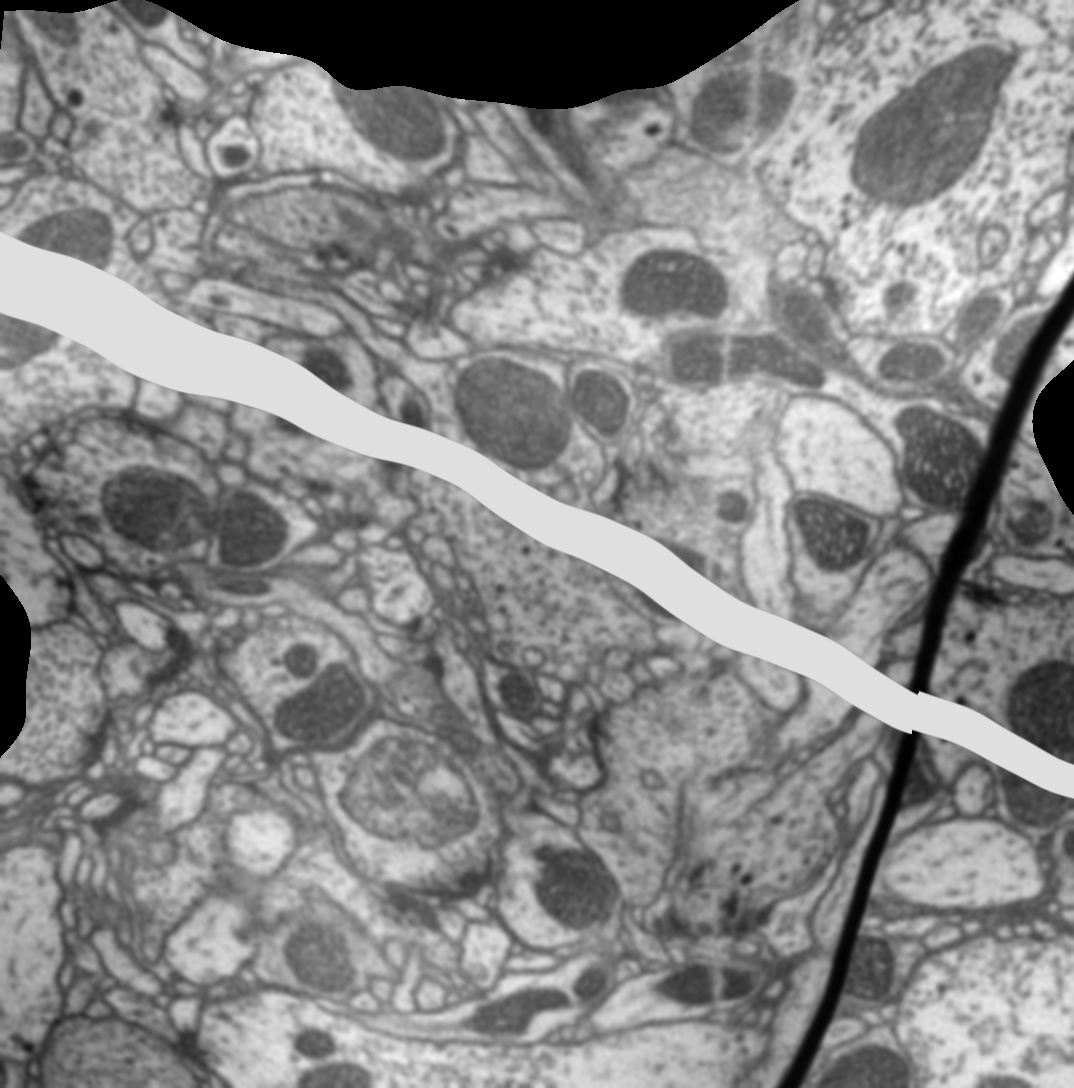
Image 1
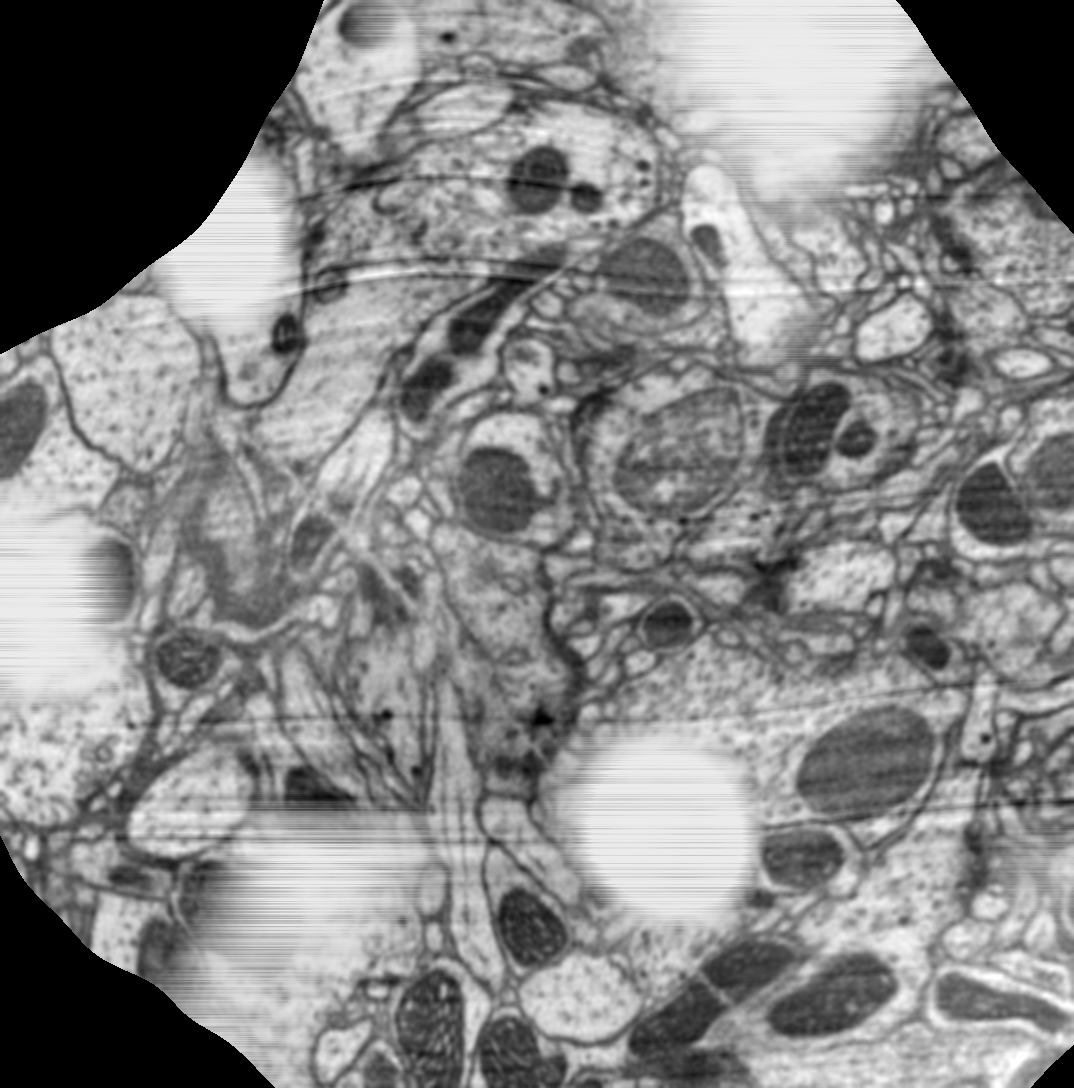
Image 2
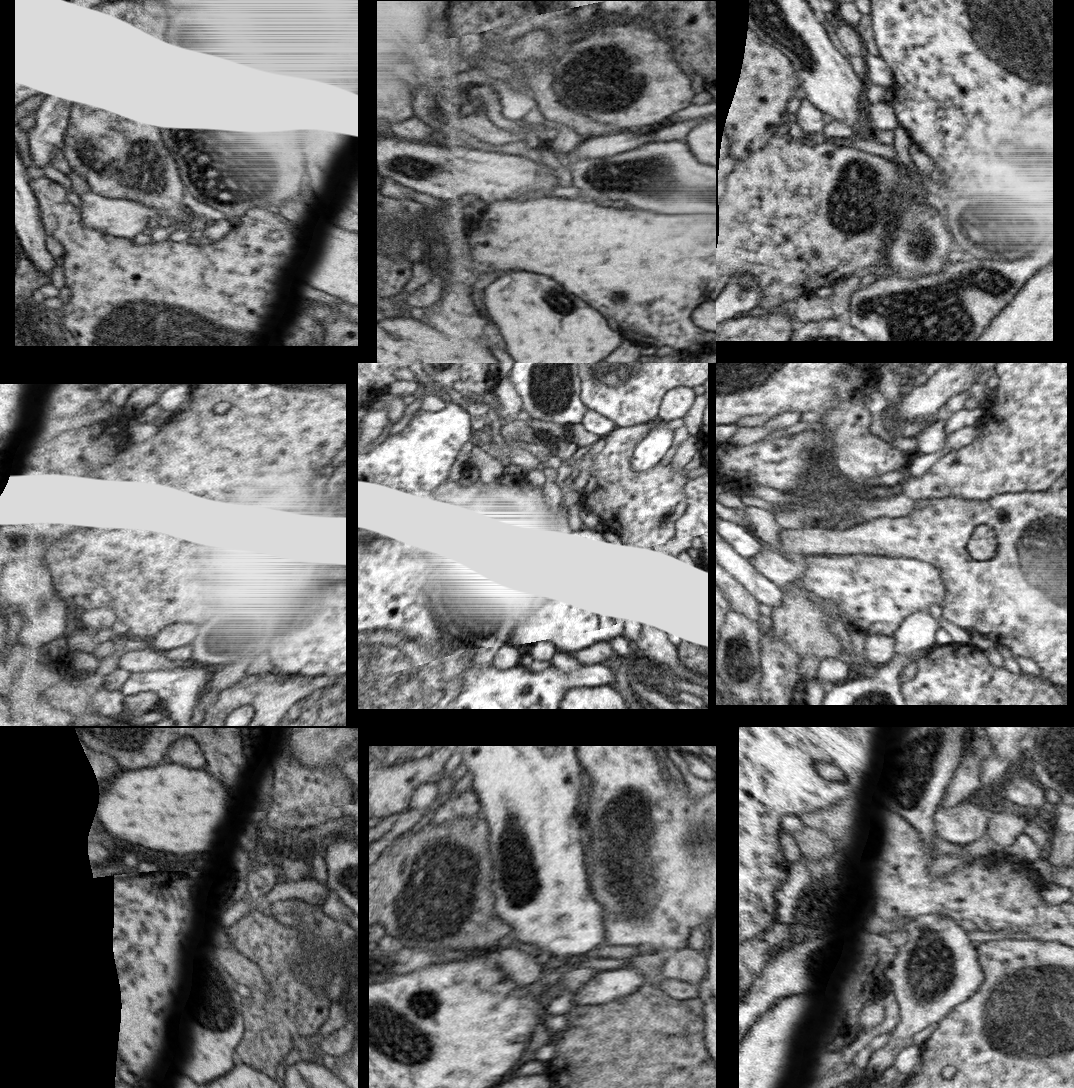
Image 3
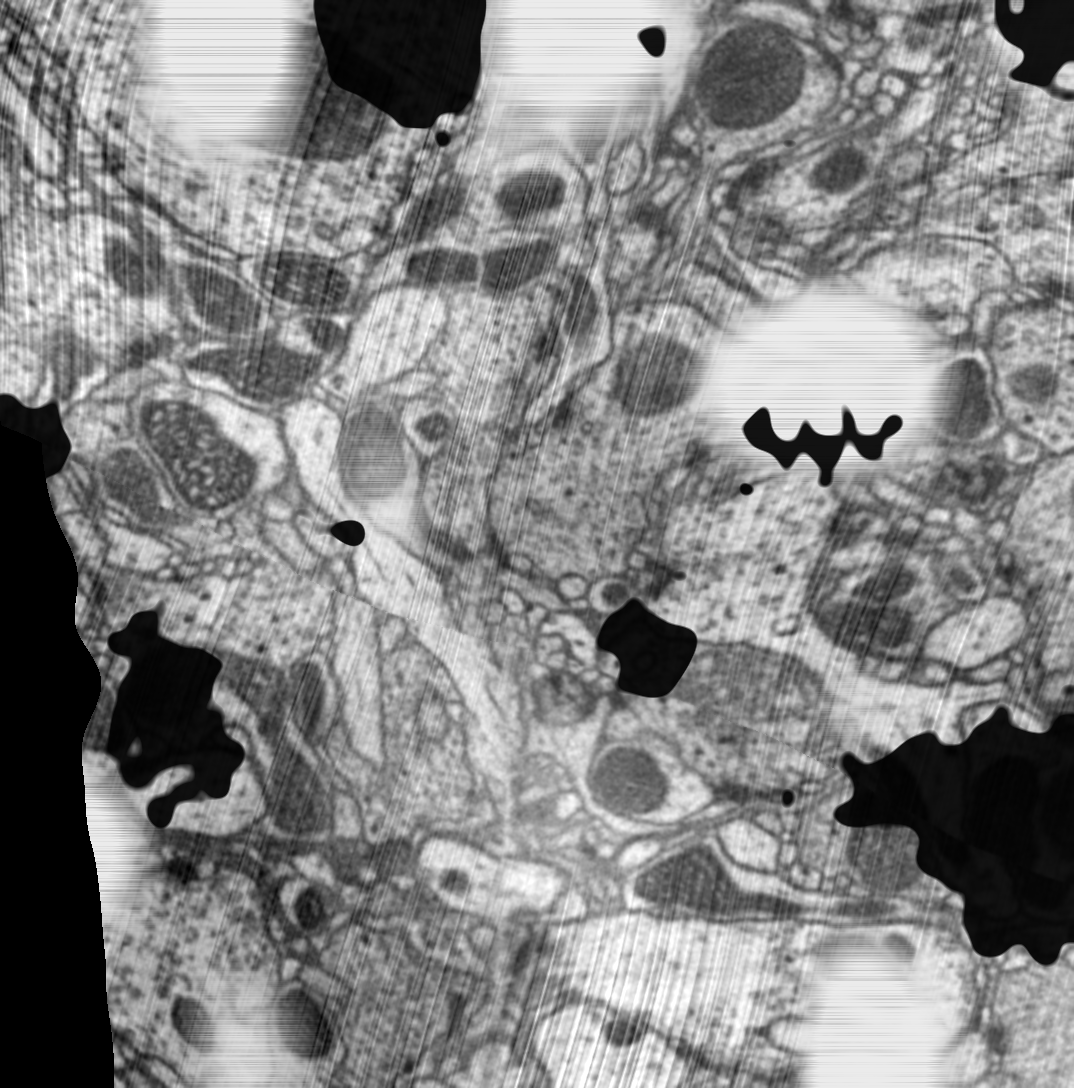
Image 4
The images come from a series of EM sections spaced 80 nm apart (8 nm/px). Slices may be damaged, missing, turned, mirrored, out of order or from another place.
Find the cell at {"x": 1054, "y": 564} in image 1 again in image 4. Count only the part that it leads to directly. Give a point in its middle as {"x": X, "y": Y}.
{"x": 135, "y": 551}

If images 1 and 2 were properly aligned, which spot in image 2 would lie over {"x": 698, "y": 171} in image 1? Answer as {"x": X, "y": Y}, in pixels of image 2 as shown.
{"x": 923, "y": 1081}

